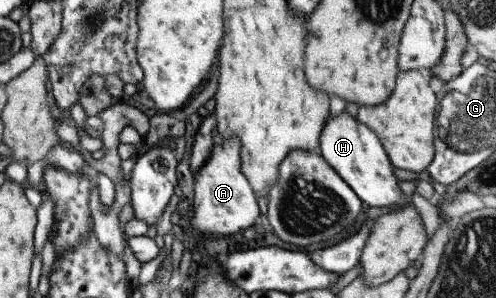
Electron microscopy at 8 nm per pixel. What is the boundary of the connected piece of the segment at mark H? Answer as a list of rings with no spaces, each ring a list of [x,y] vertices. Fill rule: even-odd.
[[[343,110],[341,115],[325,120],[325,127],[319,141],[322,157],[338,175],[349,185],[353,192],[371,207],[387,207],[403,203],[402,191],[398,179],[393,173],[391,161],[384,151],[377,135]]]

